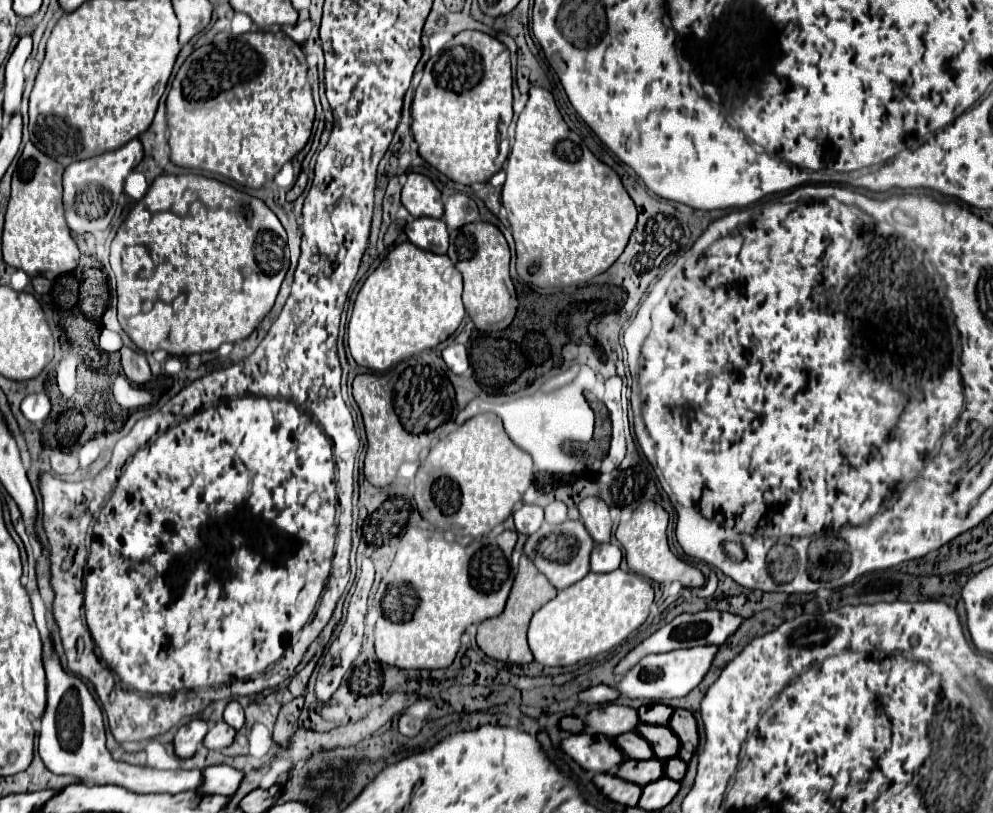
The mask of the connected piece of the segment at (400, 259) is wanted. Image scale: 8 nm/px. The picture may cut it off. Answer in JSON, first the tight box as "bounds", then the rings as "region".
{"bounds":[347,242,466,372],"region":[[[410,242],[394,246],[380,262],[380,266],[366,278],[354,302],[352,318],[348,324],[347,345],[356,364],[374,372],[384,372],[390,366],[407,360],[422,350],[436,348],[440,342],[450,338],[466,314],[460,298],[463,286],[464,278],[448,256],[420,250]]]}

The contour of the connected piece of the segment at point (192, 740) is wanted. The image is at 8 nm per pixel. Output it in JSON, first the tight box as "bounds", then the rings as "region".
{"bounds":[174,720,208,760],"region":[[[192,720],[192,722],[184,724],[174,736],[174,754],[182,760],[194,756],[198,744],[204,740],[206,732],[208,732],[208,726],[204,720]]]}

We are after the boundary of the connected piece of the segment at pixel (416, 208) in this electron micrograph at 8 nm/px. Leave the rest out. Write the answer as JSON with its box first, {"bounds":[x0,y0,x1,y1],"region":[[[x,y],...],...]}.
{"bounds":[402,174,444,218],"region":[[[408,174],[408,182],[402,188],[402,204],[414,218],[442,218],[444,214],[440,190],[424,174]]]}

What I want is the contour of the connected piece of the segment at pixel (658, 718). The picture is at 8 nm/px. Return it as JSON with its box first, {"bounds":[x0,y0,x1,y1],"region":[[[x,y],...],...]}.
{"bounds":[638,702,674,726],"region":[[[658,702],[652,704],[652,706],[642,706],[642,708],[638,710],[640,720],[642,720],[644,724],[656,724],[656,726],[668,724],[672,712],[674,712],[674,708],[670,708],[670,706],[666,706],[666,704],[658,704]]]}

